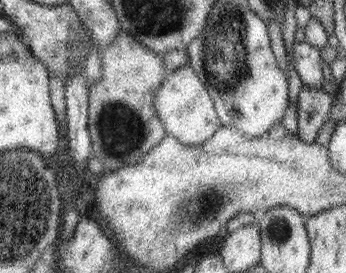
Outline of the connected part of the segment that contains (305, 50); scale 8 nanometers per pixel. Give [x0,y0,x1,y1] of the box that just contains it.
[291,41,325,90]

